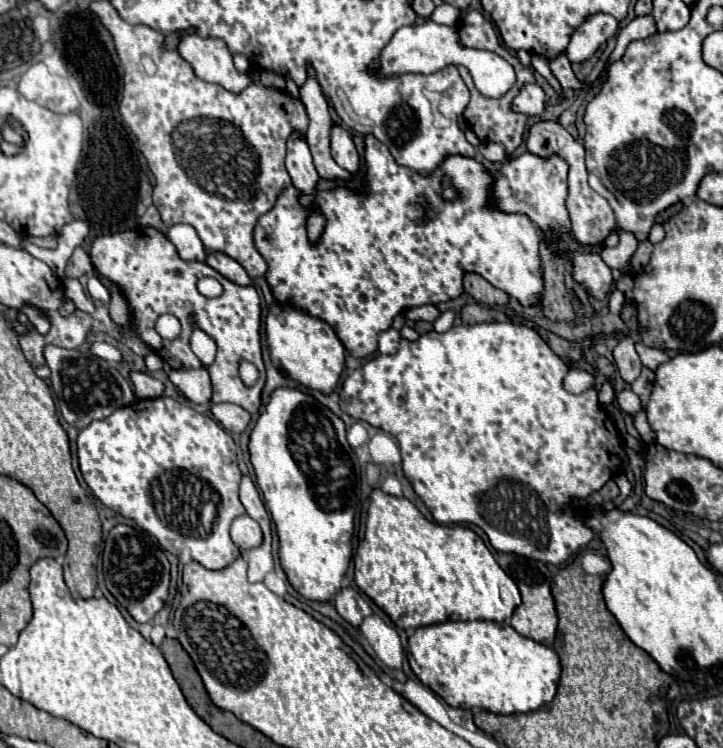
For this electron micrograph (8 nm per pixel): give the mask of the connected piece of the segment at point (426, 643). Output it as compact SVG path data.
M487 620L473 622L441 622L417 628L409 636L407 660L415 676L439 694L453 708L483 708L495 714L517 714L539 710L555 696L561 664L553 648L547 648L527 636L521 636L513 626L499 626Z

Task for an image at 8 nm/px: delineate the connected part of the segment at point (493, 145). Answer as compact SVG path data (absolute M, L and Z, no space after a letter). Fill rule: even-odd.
M483 142L477 150L489 162L505 162L507 160L505 148L501 144L497 144L497 142Z

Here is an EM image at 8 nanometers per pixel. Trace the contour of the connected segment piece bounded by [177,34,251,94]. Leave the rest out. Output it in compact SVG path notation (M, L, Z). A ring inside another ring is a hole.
M185 34L177 44L177 52L205 82L219 84L233 94L239 94L251 84L251 78L247 74L239 74L235 70L233 58L223 40L205 40L197 34Z

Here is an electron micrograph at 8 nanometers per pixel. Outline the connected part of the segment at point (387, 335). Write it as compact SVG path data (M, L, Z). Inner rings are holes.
M389 328L379 334L379 352L381 354L395 354L399 344L401 344L401 336L395 328Z

